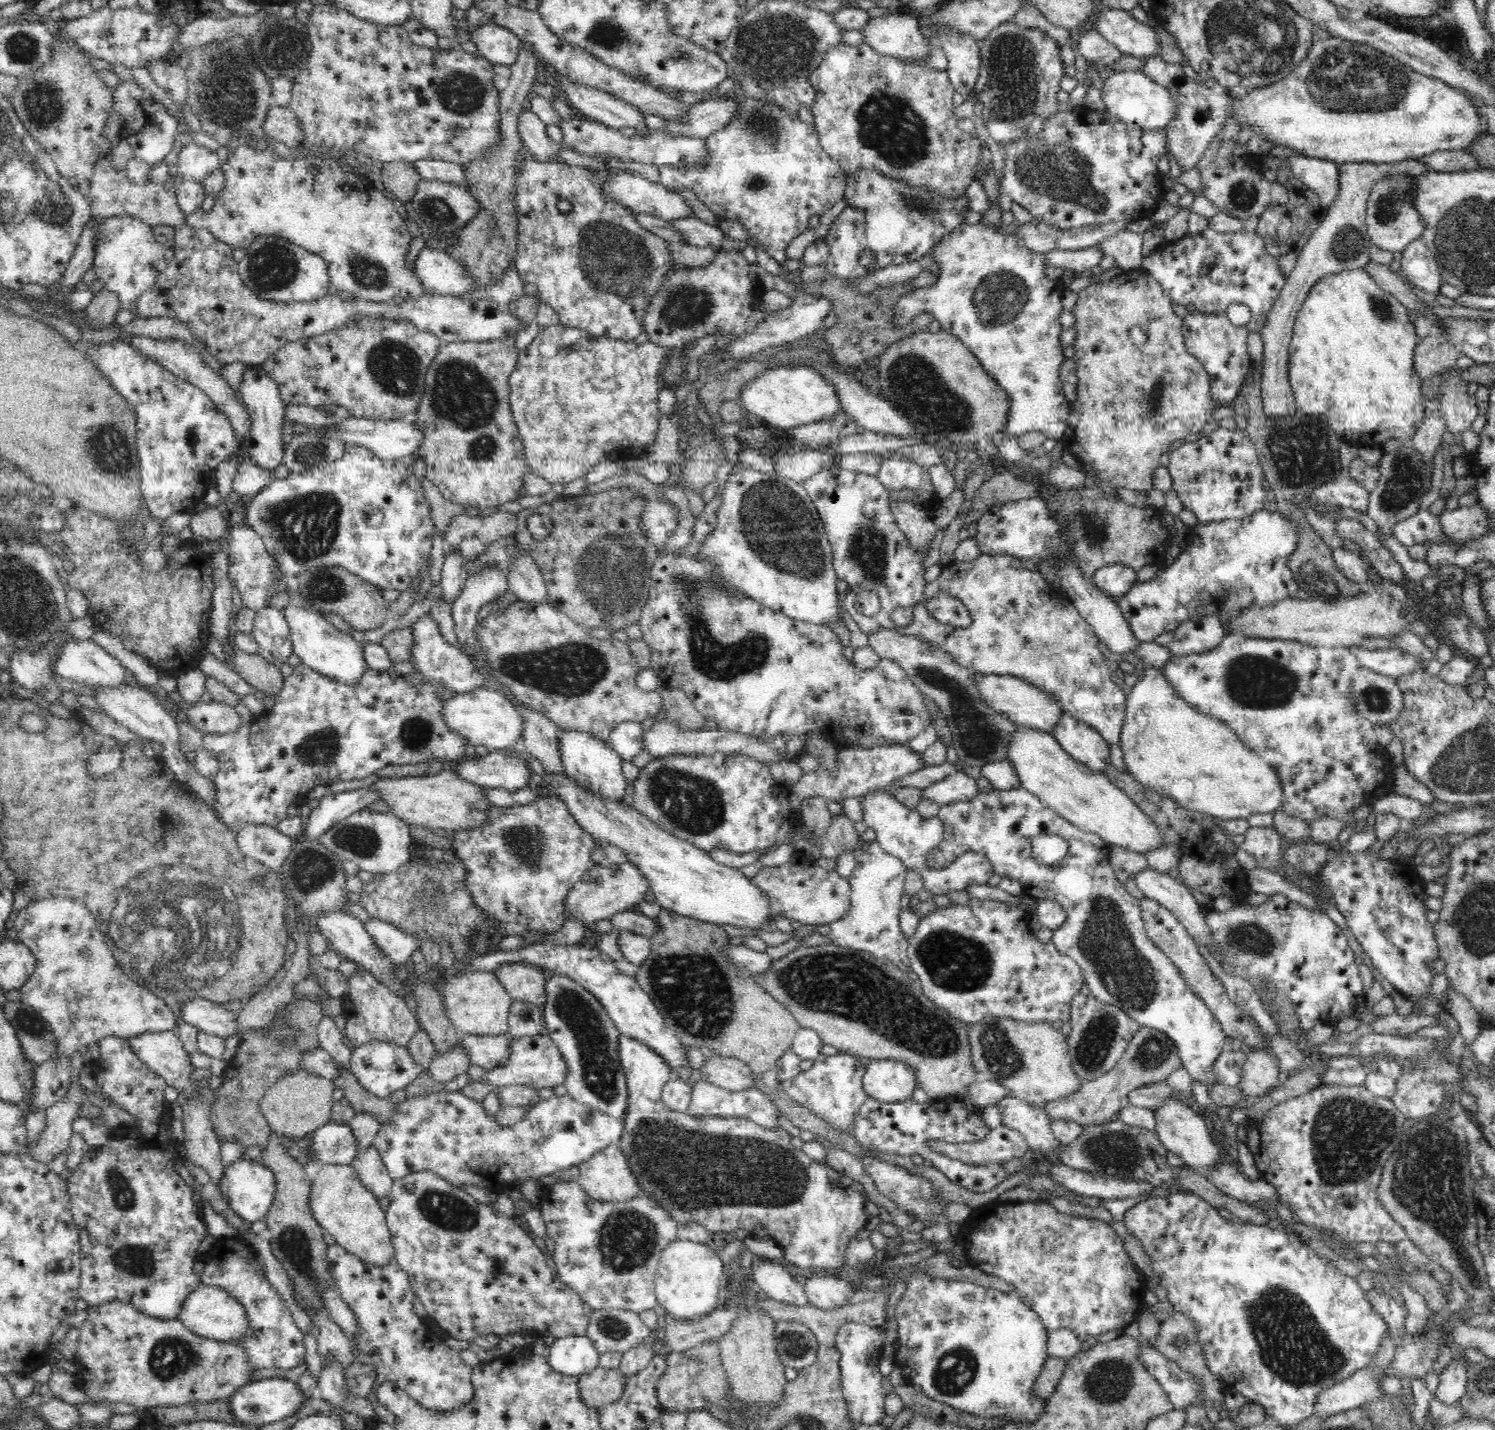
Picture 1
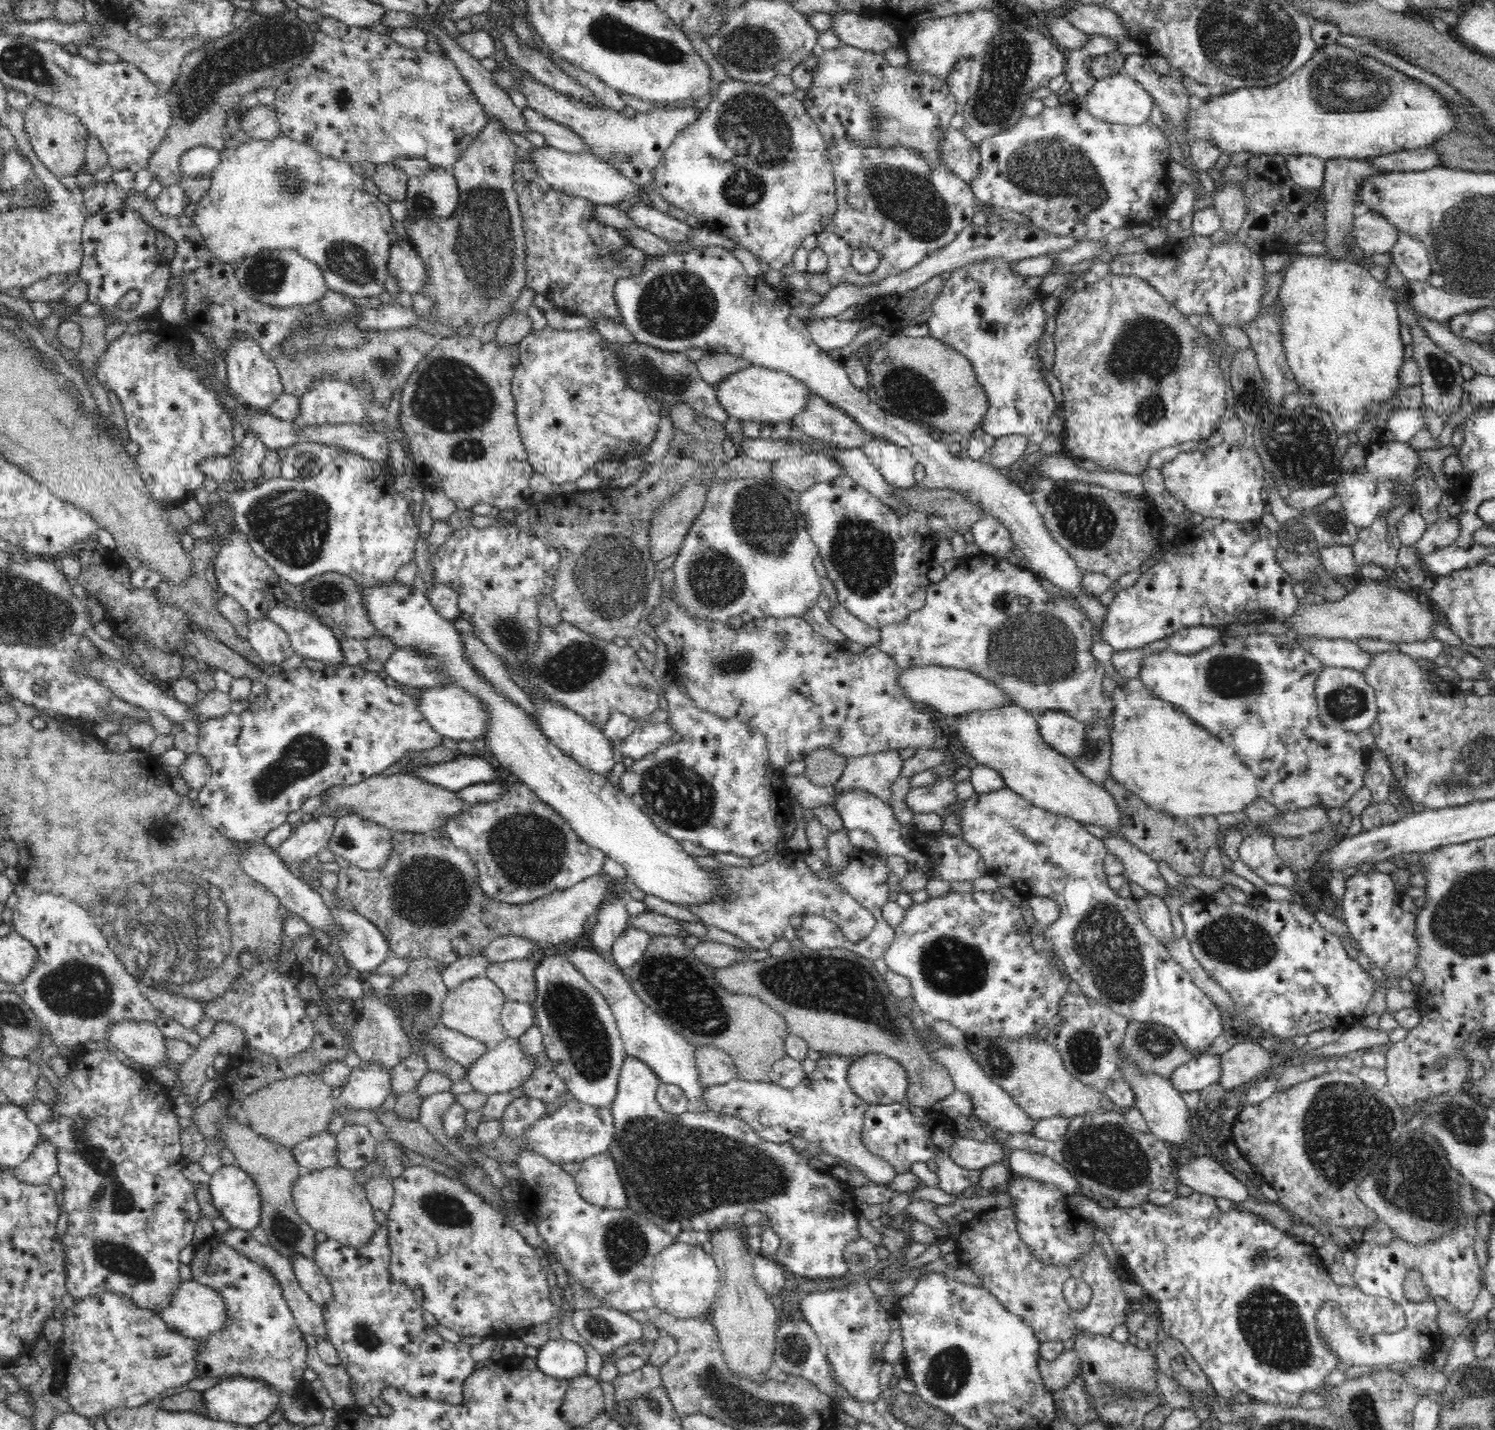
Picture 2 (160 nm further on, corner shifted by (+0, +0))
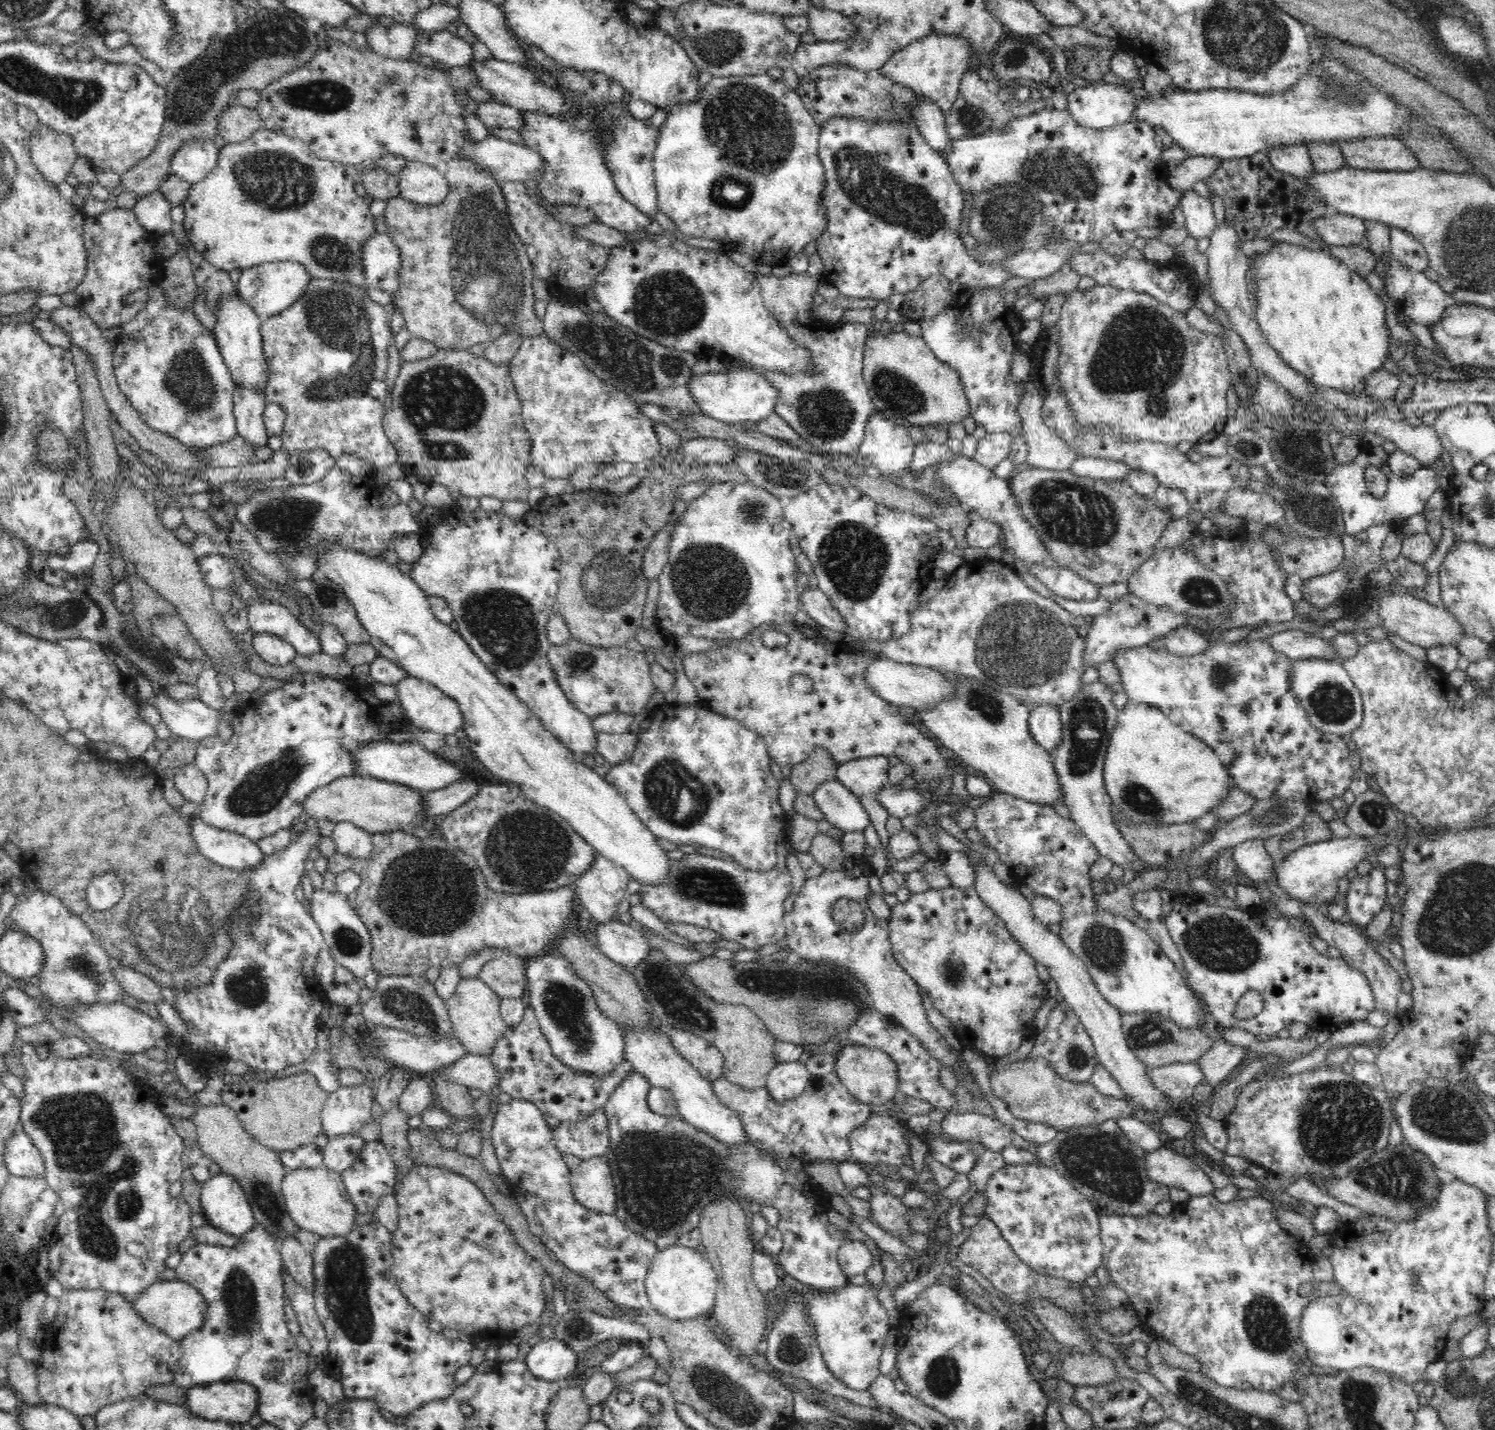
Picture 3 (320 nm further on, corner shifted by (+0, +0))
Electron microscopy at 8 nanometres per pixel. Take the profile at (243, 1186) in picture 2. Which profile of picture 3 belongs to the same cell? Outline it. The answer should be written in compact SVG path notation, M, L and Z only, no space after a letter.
M227 1174L212 1175L203 1182L200 1202L207 1224L224 1234L242 1238L256 1223L243 1188Z

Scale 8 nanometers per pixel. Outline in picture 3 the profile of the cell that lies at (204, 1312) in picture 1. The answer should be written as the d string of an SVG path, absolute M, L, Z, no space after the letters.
M156 1281L147 1286L137 1299L131 1301L137 1316L143 1318L150 1326L155 1326L170 1338L180 1341L190 1332L195 1331L205 1319L207 1302L193 1286L184 1281Z

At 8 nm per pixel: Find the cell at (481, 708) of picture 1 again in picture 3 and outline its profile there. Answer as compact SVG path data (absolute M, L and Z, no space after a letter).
M408 675L395 684L398 702L409 722L418 729L426 732L438 732L440 734L454 734L459 728L463 729L463 714L460 712L458 703L446 696L433 684L426 683L422 679Z

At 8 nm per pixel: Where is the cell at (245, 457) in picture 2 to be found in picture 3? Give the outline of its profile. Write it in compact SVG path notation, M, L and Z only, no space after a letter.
M236 385L233 394L233 411L238 435L244 437L254 450L268 442L263 412L267 402L265 394L252 387Z

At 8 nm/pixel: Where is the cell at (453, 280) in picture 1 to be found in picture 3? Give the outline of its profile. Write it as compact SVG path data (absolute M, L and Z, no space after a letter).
M374 233L362 245L362 268L366 288L381 288L392 294L400 287L401 258L387 233Z

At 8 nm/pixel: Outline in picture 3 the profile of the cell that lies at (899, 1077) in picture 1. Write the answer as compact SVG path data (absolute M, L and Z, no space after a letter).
M844 1044L837 1053L834 1071L849 1092L866 1105L884 1105L899 1094L895 1060L881 1050L865 1048L858 1044Z

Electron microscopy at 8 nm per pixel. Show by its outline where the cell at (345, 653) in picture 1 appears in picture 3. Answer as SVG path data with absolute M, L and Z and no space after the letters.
M256 597L247 607L247 613L248 626L254 635L277 635L289 642L298 655L313 655L322 651L318 635L303 626L284 605L265 597Z

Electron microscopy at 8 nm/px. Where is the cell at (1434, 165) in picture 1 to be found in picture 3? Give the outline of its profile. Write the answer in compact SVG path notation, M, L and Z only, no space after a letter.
M1356 138L1356 142L1338 142L1337 146L1352 168L1411 171L1421 166L1417 154L1397 138Z

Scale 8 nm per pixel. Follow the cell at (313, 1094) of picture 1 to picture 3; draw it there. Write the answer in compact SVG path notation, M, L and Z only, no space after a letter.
M308 1072L289 1075L281 1079L270 1076L270 1080L252 1080L239 1083L229 1079L222 1089L223 1104L236 1112L244 1128L260 1144L275 1151L294 1150L298 1146L314 1142L314 1139L323 1132L321 1116L329 1096L330 1094L321 1089L317 1078Z

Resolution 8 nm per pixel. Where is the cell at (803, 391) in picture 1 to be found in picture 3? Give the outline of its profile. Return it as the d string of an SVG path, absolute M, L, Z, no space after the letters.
M732 368L727 373L694 374L687 382L689 384L687 389L703 415L732 424L744 424L748 420L757 423L774 413L779 397L778 389L770 386L763 374L763 371L749 370L749 368L744 370Z

